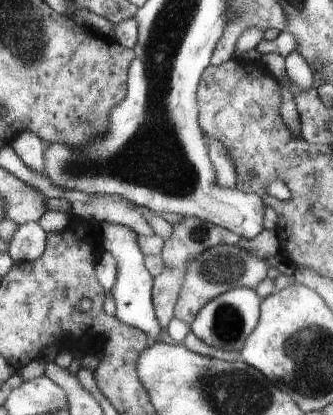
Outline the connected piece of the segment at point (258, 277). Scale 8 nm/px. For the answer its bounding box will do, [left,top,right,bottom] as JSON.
[174,245,269,325]

